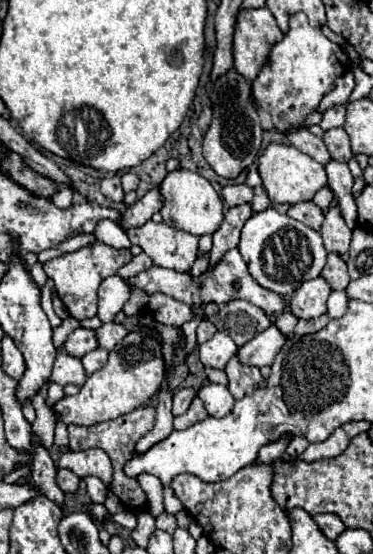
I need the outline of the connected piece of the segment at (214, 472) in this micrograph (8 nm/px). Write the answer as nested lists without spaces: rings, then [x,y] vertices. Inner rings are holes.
[[[244,397],[244,399],[236,401],[232,413],[222,419],[206,417],[204,421],[194,423],[192,427],[188,427],[184,431],[172,431],[164,441],[156,443],[144,455],[134,455],[130,459],[130,463],[126,463],[124,471],[130,477],[136,477],[138,473],[152,473],[152,475],[160,477],[163,485],[165,511],[176,515],[184,509],[184,505],[180,503],[180,499],[174,495],[173,491],[170,491],[170,481],[174,479],[174,475],[192,473],[192,475],[200,477],[202,481],[222,481],[222,479],[232,477],[242,467],[254,463],[258,459],[260,447],[264,447],[272,441],[278,441],[278,439],[272,439],[272,435],[268,435],[276,425],[270,427],[270,423],[260,423],[258,415],[260,415],[260,409],[248,407],[248,397]]]

